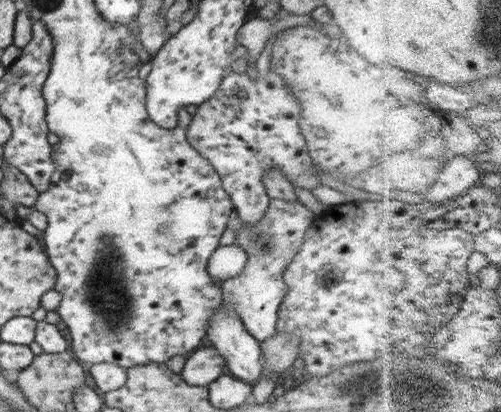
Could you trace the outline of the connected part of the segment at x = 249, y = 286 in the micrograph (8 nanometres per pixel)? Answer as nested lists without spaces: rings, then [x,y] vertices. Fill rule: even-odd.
[[[272,199],[266,213],[256,224],[247,224],[241,226],[236,231],[234,238],[234,246],[242,248],[248,255],[246,266],[242,272],[234,278],[224,280],[220,288],[223,290],[223,303],[226,310],[234,310],[236,316],[240,318],[246,330],[261,344],[274,336],[277,332],[278,310],[280,304],[284,302],[284,295],[287,291],[286,283],[283,279],[283,272],[286,266],[290,264],[292,258],[295,257],[297,250],[304,244],[304,236],[306,230],[311,225],[314,215],[299,200],[296,202],[288,202],[284,200]]]

